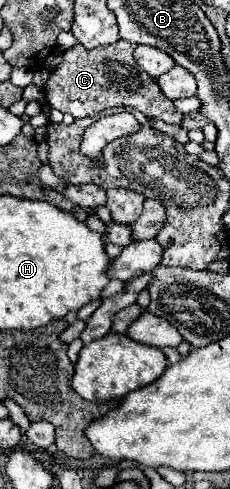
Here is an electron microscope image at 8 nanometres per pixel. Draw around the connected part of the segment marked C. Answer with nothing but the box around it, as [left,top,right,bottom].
[45,40,183,124]

